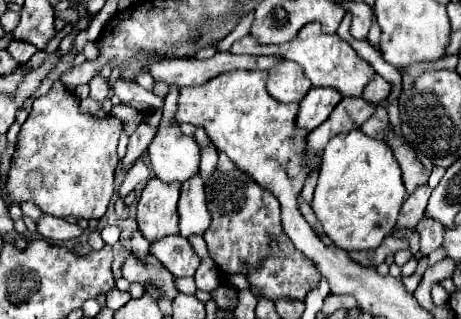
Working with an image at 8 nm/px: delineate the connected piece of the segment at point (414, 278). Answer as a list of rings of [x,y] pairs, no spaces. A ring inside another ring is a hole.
[[[427,257],[421,258],[418,261],[418,266],[417,266],[415,273],[413,275],[411,275],[410,277],[402,278],[402,283],[404,284],[404,286],[406,287],[406,290],[409,293],[413,293],[415,291],[415,289],[417,288],[424,272],[428,268],[427,263],[428,263]]]

